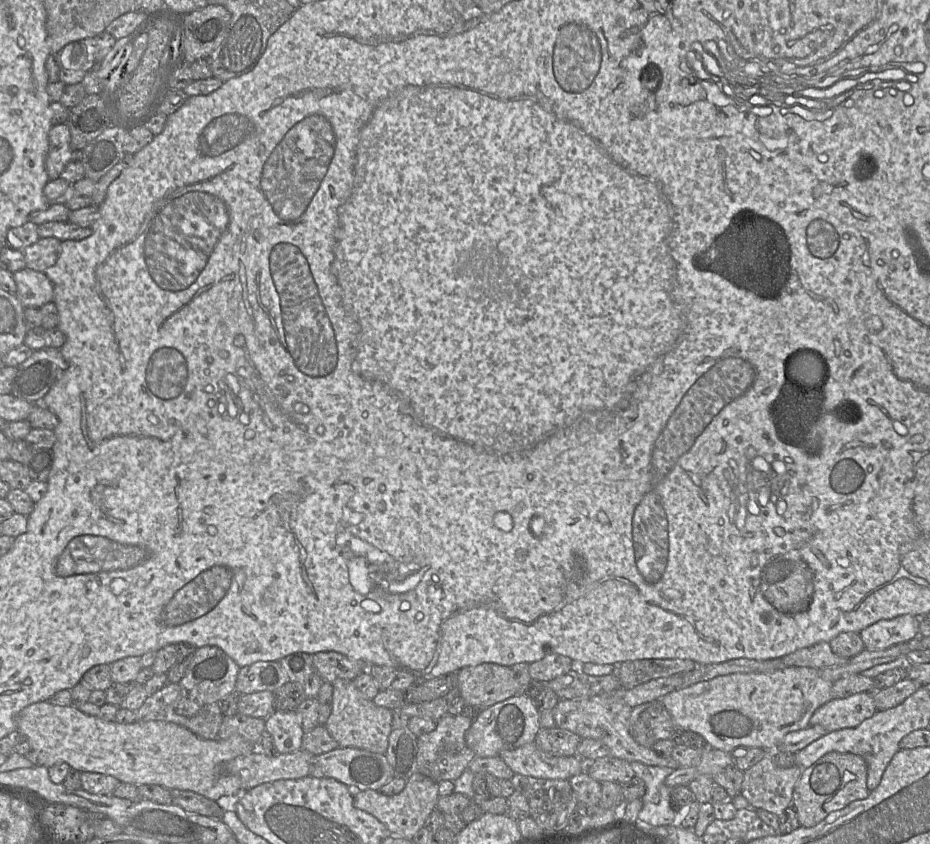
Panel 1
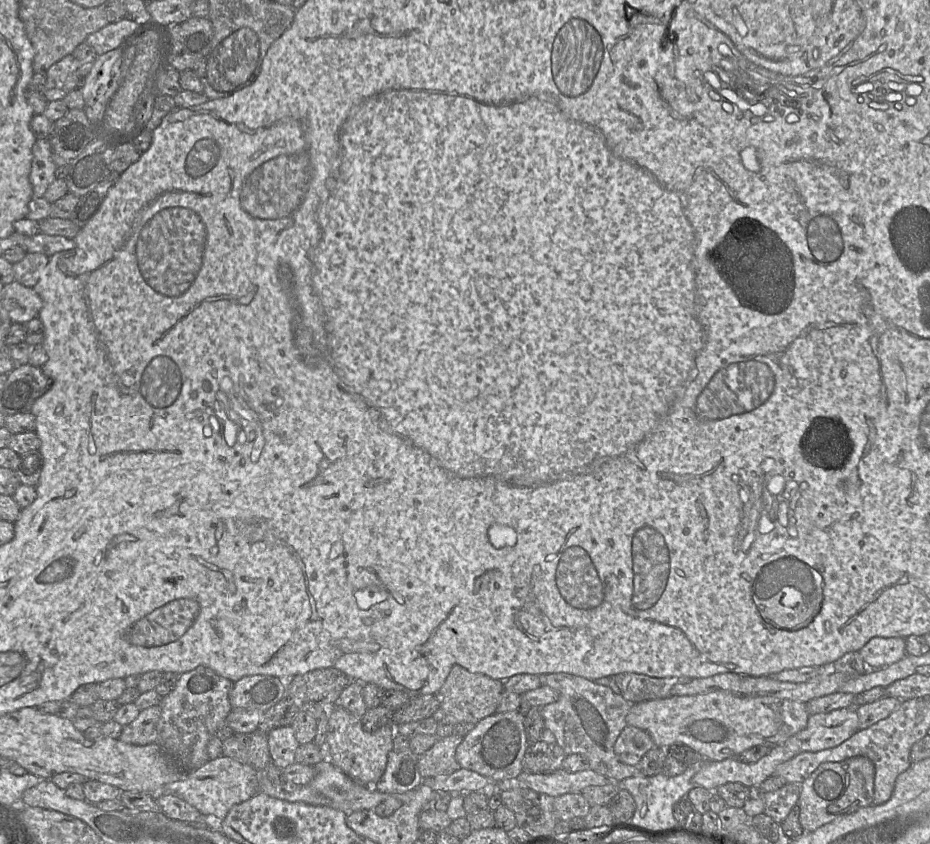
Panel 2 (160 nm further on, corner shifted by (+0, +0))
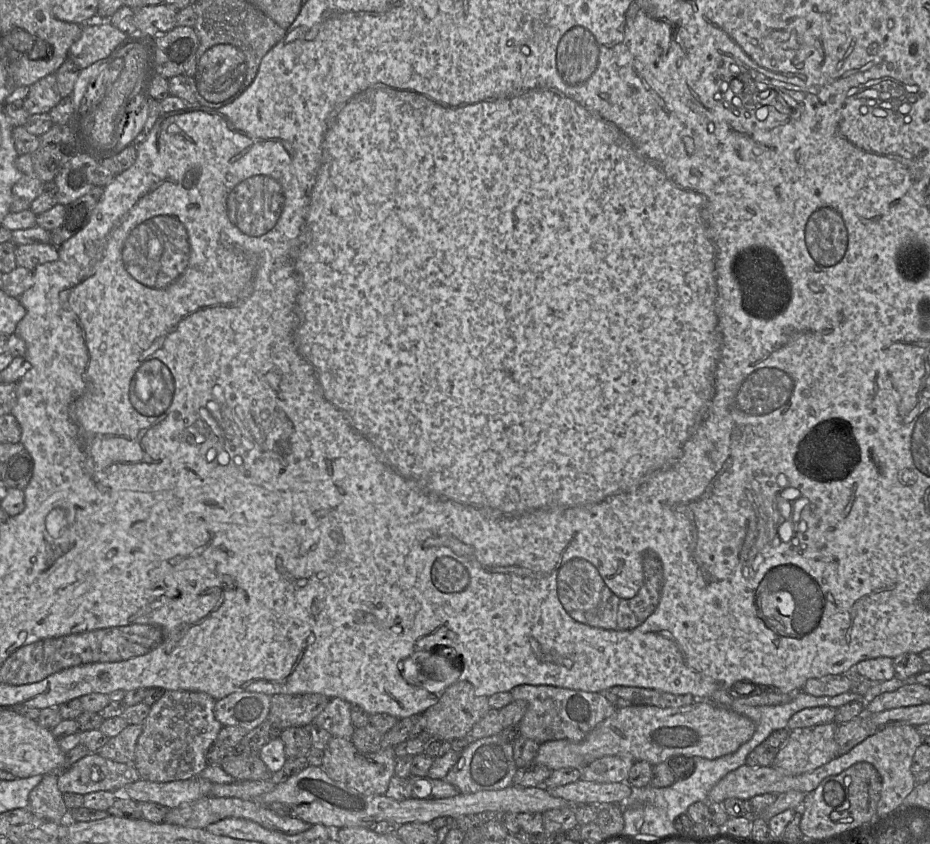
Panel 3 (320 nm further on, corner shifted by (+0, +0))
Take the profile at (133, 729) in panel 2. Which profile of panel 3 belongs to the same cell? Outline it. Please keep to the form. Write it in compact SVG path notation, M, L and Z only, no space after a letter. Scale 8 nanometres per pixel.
M142 724L127 725L121 733L110 738L108 742L95 753L118 763L133 765L136 744L142 731Z

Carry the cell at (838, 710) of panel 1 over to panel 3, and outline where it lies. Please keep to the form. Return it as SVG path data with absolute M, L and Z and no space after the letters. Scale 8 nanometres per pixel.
M834 721L826 724L806 728L798 728L789 732L786 743L780 748L772 766L788 775L801 775L812 772L816 768L828 763L837 756L835 733L838 724Z

